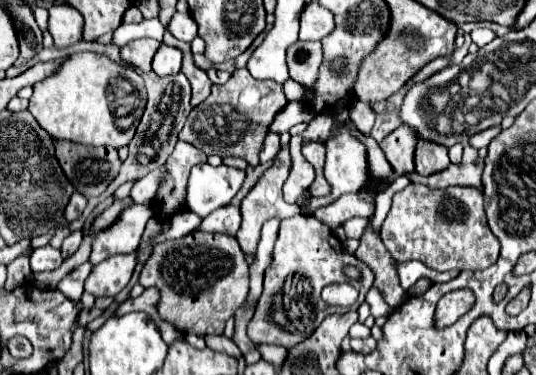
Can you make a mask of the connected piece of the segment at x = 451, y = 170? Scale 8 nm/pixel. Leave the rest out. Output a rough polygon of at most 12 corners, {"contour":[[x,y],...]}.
{"contour":[[465,146],[461,164],[413,182],[429,188],[471,186],[481,190],[483,158]]}

